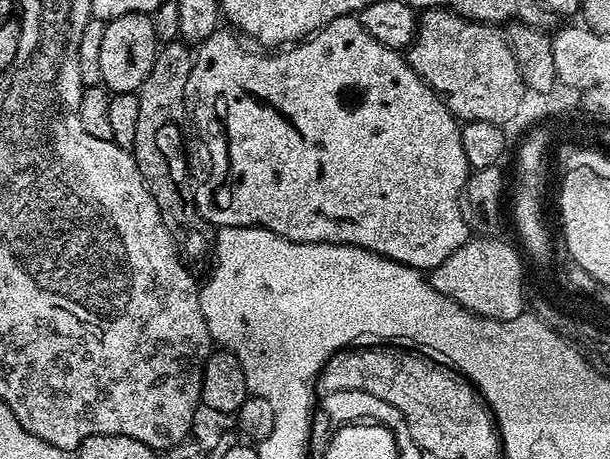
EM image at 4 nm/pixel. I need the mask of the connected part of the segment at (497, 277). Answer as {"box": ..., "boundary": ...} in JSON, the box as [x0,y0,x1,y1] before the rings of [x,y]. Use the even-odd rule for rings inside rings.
{"box":[428,237,526,320],"boundary":[[[471,237],[444,264],[429,271],[428,280],[432,288],[436,288],[444,296],[460,304],[465,310],[479,314],[485,318],[496,320],[512,320],[524,313],[526,302],[519,282],[518,259],[513,248],[500,243],[500,237]]]}

